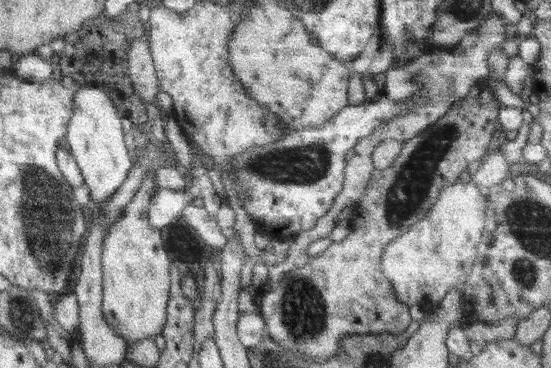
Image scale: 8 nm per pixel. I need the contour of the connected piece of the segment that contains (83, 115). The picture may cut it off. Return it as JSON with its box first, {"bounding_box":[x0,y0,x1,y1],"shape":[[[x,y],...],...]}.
{"bounding_box":[66,87,134,204],"shape":[[[100,87],[78,88],[76,108],[66,142],[70,144],[85,179],[98,204],[109,202],[128,180],[134,168],[133,151],[129,149],[123,129],[123,117],[113,98]]]}

